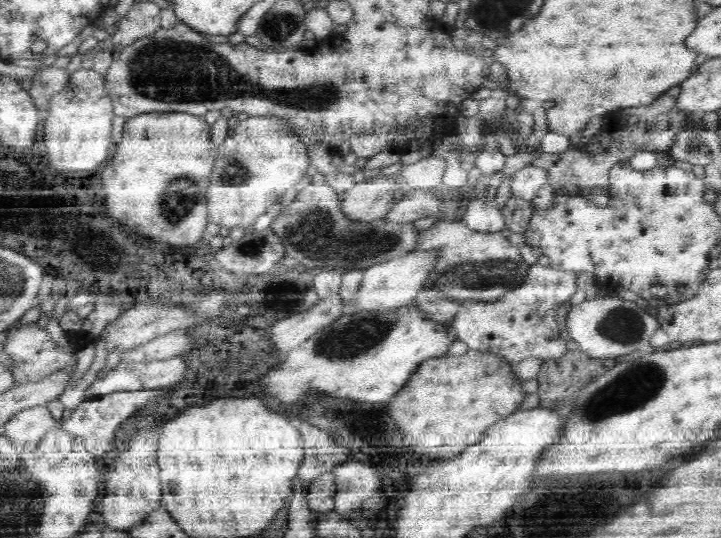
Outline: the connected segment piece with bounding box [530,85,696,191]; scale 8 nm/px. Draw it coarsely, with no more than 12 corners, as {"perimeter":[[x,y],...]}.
{"perimeter":[[682,86],[603,115],[602,130],[530,164],[547,184],[608,182],[637,150],[669,151],[696,114]]}

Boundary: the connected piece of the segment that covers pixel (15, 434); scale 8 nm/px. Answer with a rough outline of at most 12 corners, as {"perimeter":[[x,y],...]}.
{"perimeter":[[48,404],[19,410],[5,423],[20,443],[35,443],[54,424]]}

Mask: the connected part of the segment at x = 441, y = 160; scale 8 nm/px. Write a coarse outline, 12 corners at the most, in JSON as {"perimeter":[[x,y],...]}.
{"perimeter":[[426,156],[404,166],[404,196],[415,188],[437,189],[446,156]]}

